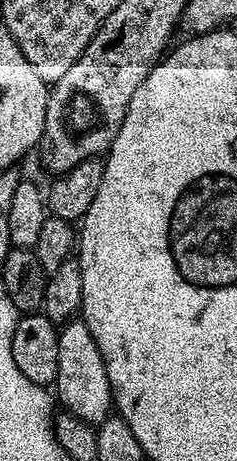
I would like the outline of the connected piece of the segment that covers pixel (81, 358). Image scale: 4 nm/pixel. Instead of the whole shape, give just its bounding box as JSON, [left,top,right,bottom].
[53,318,113,425]

